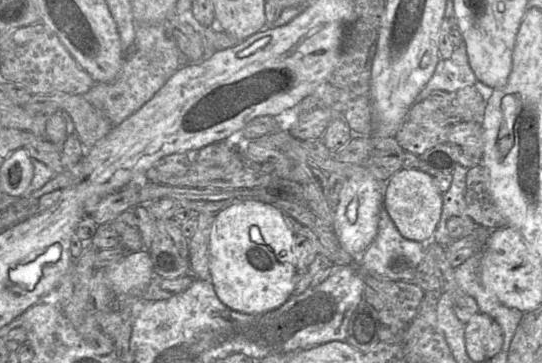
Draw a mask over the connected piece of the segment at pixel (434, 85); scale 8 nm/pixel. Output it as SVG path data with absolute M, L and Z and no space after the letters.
M464 44L455 47L448 59L440 59L427 84L420 91L413 104L428 98L434 90L443 90L454 95L466 86L474 86L477 78L472 71Z

